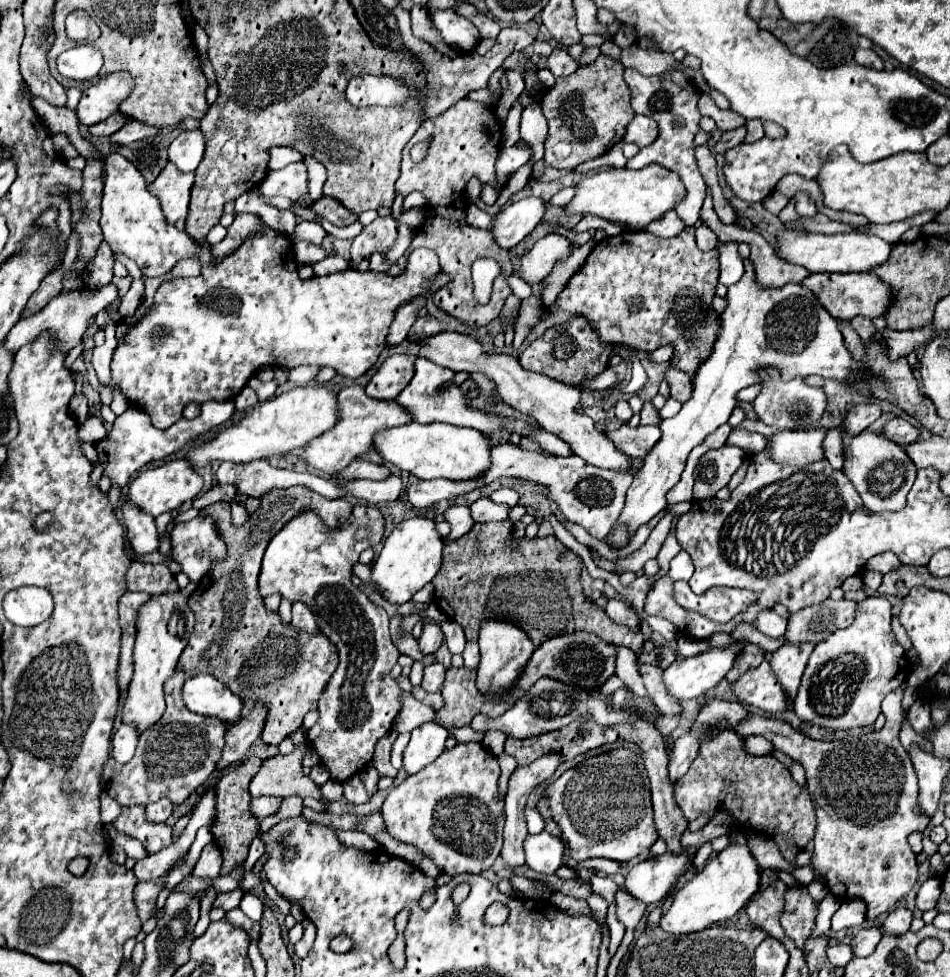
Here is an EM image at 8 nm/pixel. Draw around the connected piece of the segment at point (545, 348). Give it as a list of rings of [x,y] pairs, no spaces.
[[[570,318],[568,322],[546,330],[544,336],[540,336],[528,348],[524,348],[524,352],[520,354],[520,366],[536,374],[546,374],[564,384],[578,386],[582,380],[594,378],[608,368],[610,352],[612,346],[600,344],[598,334],[592,330],[586,318]]]

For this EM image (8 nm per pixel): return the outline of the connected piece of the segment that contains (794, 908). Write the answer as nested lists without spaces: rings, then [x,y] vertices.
[[[790,886],[784,894],[784,910],[780,914],[780,926],[788,938],[794,940],[796,948],[804,952],[806,958],[806,940],[812,934],[814,922],[818,916],[818,902],[808,896],[804,886]]]

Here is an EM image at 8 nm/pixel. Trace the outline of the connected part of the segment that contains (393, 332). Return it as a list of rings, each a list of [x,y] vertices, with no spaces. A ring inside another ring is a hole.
[[[416,298],[416,302],[408,302],[408,306],[400,306],[400,310],[396,312],[396,318],[390,326],[390,334],[388,334],[388,344],[394,346],[394,344],[400,344],[408,330],[412,328],[412,324],[416,322],[416,316],[418,312],[426,306],[426,300],[424,298]]]

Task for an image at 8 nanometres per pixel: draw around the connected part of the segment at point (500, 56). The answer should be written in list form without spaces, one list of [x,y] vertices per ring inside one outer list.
[[[400,4],[394,7],[392,10],[397,24],[398,30],[406,47],[413,53],[416,53],[424,61],[424,64],[428,66],[428,84],[426,84],[426,92],[424,92],[424,98],[420,100],[420,110],[424,112],[424,118],[436,118],[440,114],[444,114],[452,104],[456,104],[460,98],[464,98],[468,92],[472,90],[478,90],[478,88],[486,88],[488,86],[488,78],[490,74],[502,66],[502,62],[516,50],[524,50],[526,46],[530,46],[534,42],[534,36],[530,36],[526,30],[518,28],[518,26],[512,26],[512,28],[504,28],[494,44],[494,48],[484,56],[480,58],[476,52],[466,52],[466,54],[460,54],[458,58],[450,60],[446,56],[440,56],[440,53],[430,46],[427,42],[415,38],[411,31],[411,20],[408,11],[402,8]]]

